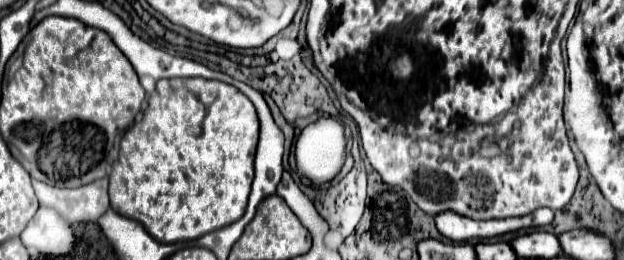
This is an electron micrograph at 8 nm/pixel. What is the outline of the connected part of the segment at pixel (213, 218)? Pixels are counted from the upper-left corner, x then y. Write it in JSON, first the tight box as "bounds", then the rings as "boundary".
{"bounds":[109,79,259,243],"boundary":[[[161,79],[157,83],[157,89],[149,95],[149,107],[143,113],[143,119],[135,123],[121,139],[121,149],[119,157],[113,163],[111,175],[109,175],[109,197],[111,197],[111,209],[115,209],[119,215],[129,217],[139,221],[145,231],[159,243],[179,243],[179,241],[191,241],[199,239],[201,235],[207,235],[211,231],[217,231],[225,225],[231,225],[233,221],[241,219],[247,207],[247,197],[253,181],[253,159],[255,159],[255,147],[257,147],[257,137],[259,137],[259,119],[257,111],[251,105],[251,101],[239,93],[239,89],[219,83],[219,81],[209,81],[209,79]]]}

